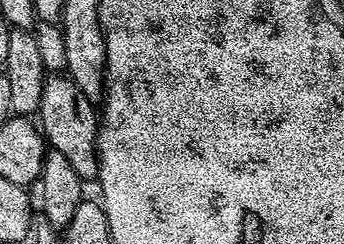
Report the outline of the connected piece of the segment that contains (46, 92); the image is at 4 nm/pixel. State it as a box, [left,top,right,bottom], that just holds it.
[38,73,100,181]

